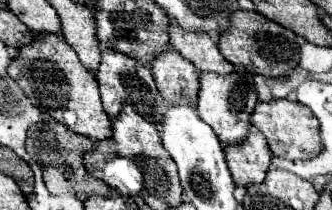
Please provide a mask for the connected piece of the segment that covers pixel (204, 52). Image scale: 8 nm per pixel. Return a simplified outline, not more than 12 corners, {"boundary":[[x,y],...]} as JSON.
{"boundary":[[169,24],[169,42],[199,70],[233,72],[215,38]]}

